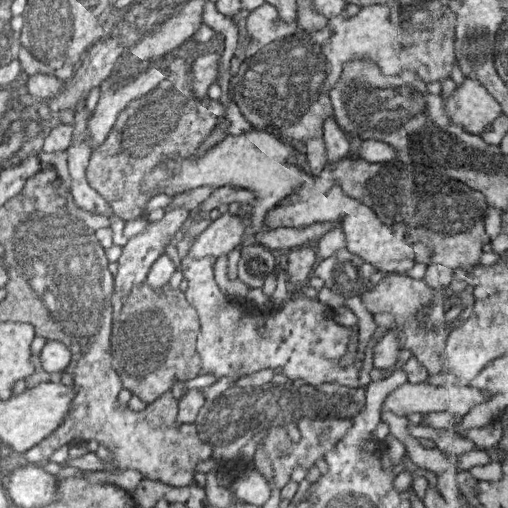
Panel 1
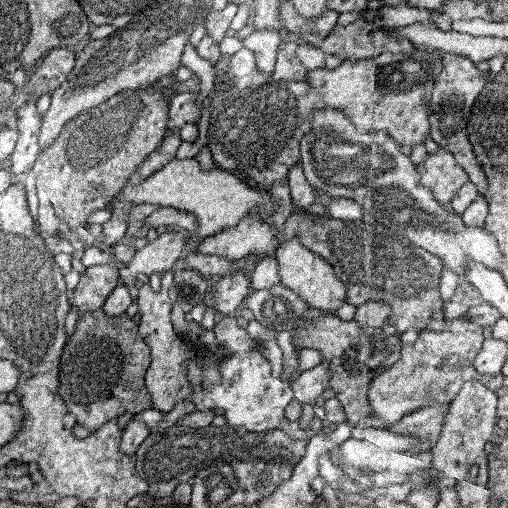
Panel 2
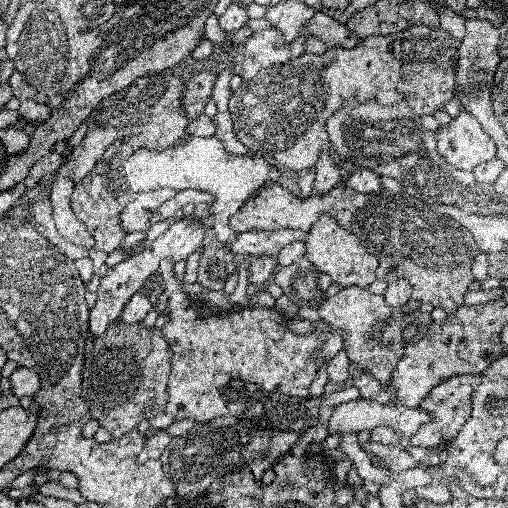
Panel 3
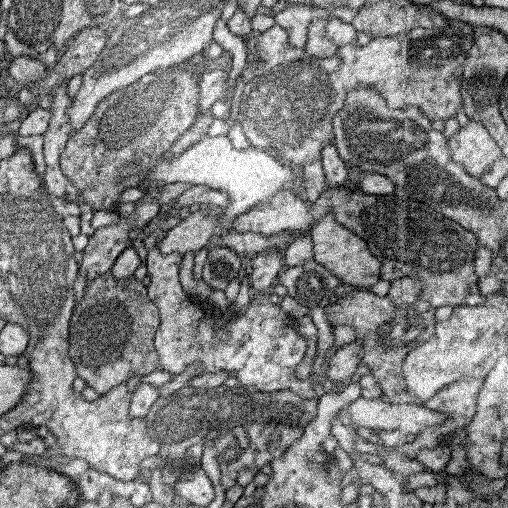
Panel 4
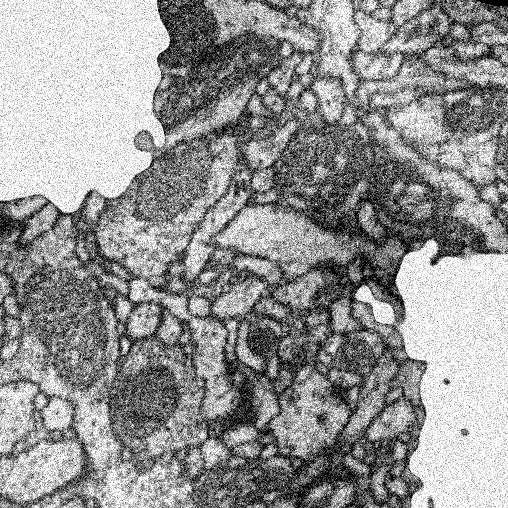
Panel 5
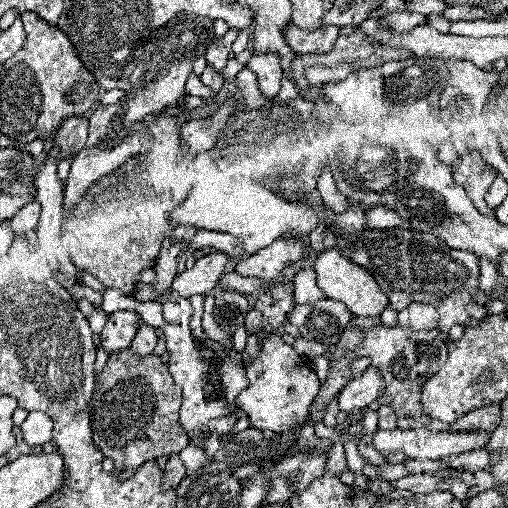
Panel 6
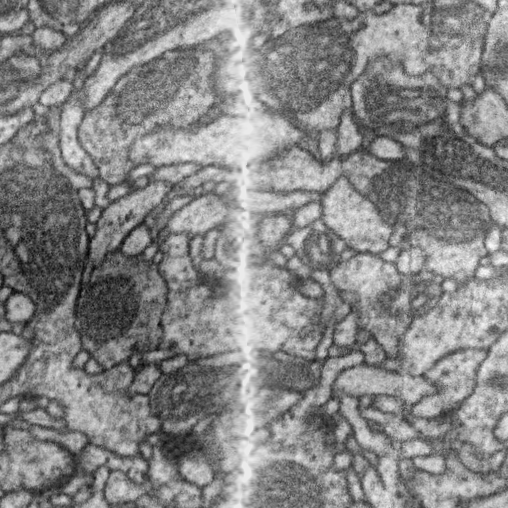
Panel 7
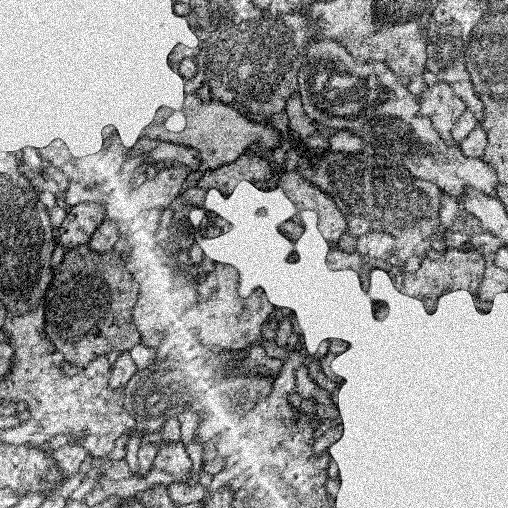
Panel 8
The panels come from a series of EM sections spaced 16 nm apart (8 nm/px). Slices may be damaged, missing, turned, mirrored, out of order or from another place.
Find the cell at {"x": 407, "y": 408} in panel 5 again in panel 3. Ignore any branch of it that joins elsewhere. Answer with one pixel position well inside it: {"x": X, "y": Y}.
{"x": 338, "y": 370}

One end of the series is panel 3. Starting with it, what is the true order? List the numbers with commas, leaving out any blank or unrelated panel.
3, 7, 1, 4, 2, 8, 6, 5

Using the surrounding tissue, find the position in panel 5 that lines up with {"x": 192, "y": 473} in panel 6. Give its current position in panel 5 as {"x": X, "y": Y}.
{"x": 209, "y": 467}

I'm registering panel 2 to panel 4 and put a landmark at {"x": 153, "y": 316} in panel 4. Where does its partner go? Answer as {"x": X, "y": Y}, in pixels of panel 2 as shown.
{"x": 143, "y": 354}

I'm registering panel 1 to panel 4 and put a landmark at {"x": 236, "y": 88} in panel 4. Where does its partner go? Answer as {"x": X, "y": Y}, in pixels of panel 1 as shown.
{"x": 230, "y": 69}

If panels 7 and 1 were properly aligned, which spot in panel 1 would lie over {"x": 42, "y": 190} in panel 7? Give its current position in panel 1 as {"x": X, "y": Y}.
{"x": 59, "y": 236}

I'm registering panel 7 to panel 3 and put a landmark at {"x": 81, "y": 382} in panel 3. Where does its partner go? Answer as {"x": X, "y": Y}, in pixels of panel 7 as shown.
{"x": 75, "y": 312}

